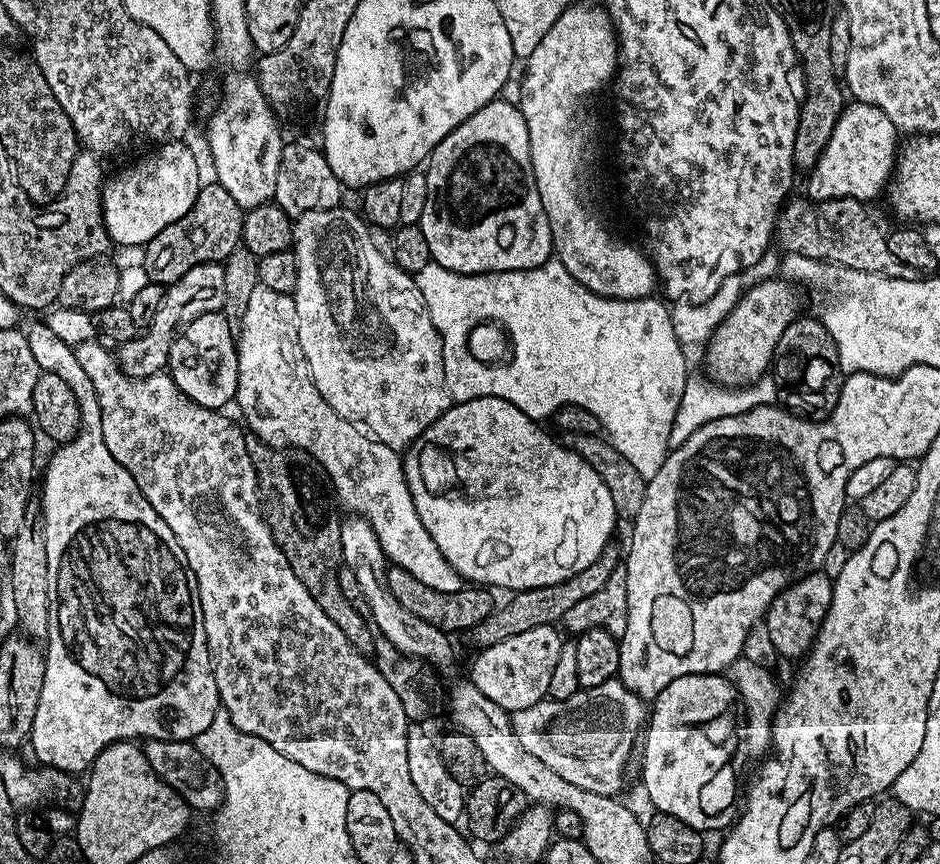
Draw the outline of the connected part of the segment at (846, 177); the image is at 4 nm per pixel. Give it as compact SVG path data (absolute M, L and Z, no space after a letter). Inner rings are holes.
M852 102L845 107L822 150L818 162L807 173L809 200L854 198L869 202L889 187L898 155L898 129L878 106Z

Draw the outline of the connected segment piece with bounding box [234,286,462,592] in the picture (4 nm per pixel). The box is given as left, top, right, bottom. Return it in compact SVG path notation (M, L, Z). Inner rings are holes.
M257 286L254 294L250 294L250 302L246 302L246 314L238 321L238 386L234 404L235 407L240 407L240 412L244 415L243 423L247 431L259 440L265 440L267 444L301 448L302 451L309 452L319 462L339 507L341 504L348 508L344 510L364 516L366 522L370 522L385 557L395 567L406 570L406 574L414 574L414 578L418 578L418 582L425 586L430 586L430 590L458 590L462 586L460 575L442 558L442 552L438 546L434 546L434 540L414 510L397 449L386 446L382 441L361 431L353 421L339 416L324 401L322 394L318 394L312 376L308 373L306 358L296 342L295 315L296 307L289 293Z

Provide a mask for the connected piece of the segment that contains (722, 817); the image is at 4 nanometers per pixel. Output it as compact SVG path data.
M690 672L682 678L674 678L670 686L661 690L655 700L650 704L650 719L646 724L646 731L642 736L642 748L644 744L644 792L648 795L648 800L653 804L656 812L665 812L682 822L686 822L692 828L697 828L701 834L709 834L715 828L727 829L733 823L734 811L732 803L736 800L736 768L728 764L728 751L732 748L732 731L738 728L738 697L736 689L732 687L731 680L720 674L709 674L706 672Z

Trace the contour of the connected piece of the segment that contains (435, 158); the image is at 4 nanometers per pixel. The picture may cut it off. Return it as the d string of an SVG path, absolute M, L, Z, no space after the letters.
M505 98L491 100L466 118L426 161L426 210L422 210L420 229L426 234L432 260L446 270L473 276L479 272L517 272L537 268L553 255L552 231L542 210L542 198L532 169L530 140L519 107Z

